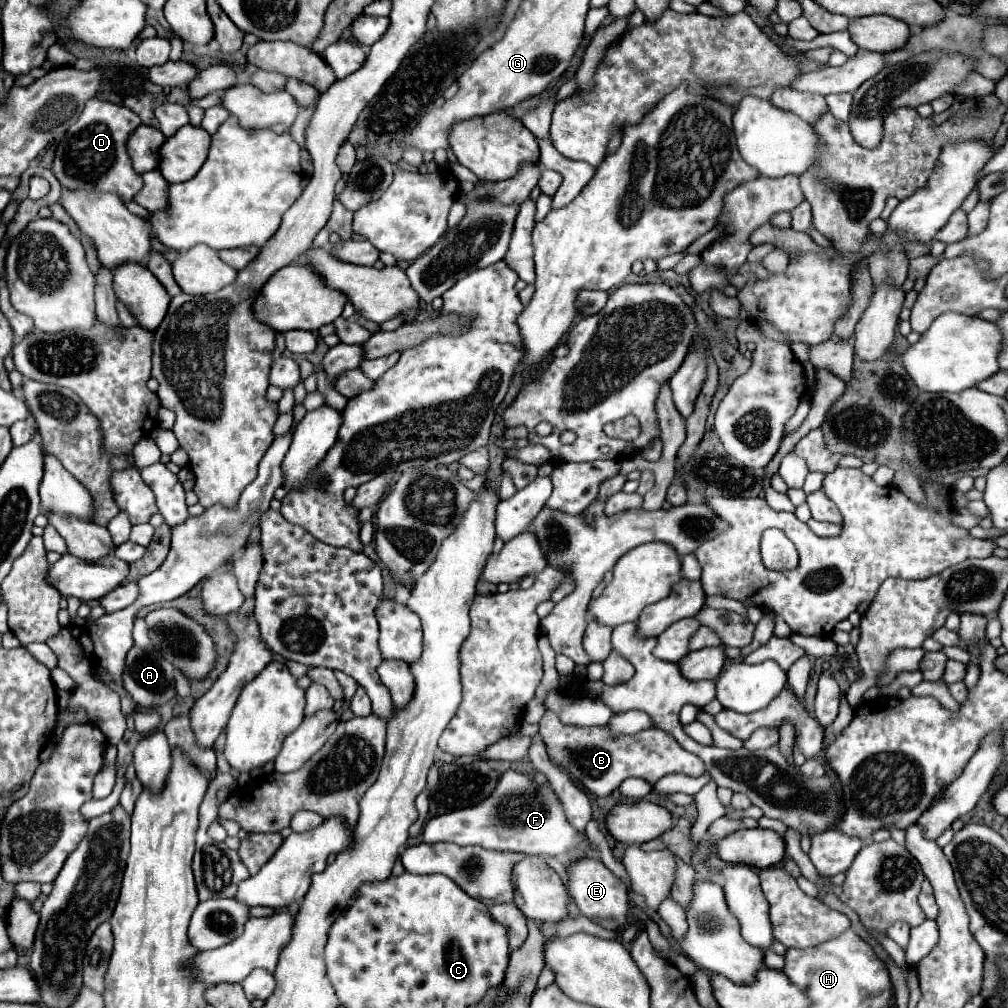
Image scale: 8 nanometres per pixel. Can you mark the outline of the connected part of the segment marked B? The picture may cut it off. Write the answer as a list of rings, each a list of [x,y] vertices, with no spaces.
[[[546,711],[540,721],[540,735],[548,745],[550,759],[596,797],[608,797],[628,777],[642,777],[648,783],[656,783],[668,773],[698,777],[706,771],[704,763],[696,755],[688,753],[684,747],[680,747],[676,739],[654,727],[644,729],[636,735],[612,739],[606,727],[570,727],[564,725],[556,713]]]

